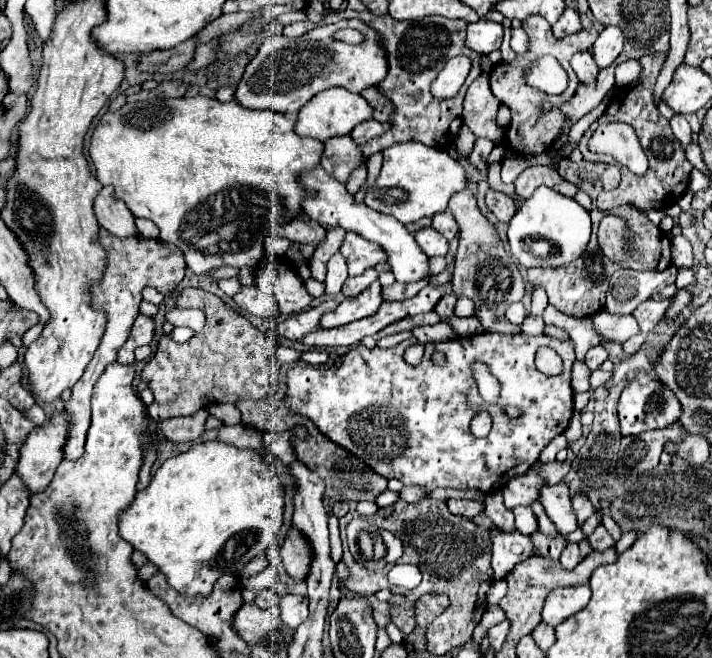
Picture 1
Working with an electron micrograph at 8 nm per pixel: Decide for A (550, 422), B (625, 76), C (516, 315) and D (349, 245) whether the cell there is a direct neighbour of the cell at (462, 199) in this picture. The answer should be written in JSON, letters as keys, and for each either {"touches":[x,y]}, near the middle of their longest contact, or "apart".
{"A":{"touches":[501,332]},"B":"apart","C":{"touches":[507,317]},"D":"apart"}

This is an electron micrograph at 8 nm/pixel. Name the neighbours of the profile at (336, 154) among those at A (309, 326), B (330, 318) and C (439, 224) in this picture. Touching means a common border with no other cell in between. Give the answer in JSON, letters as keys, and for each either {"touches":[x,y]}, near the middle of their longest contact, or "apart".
{"A":"apart","B":"apart","C":"apart"}

